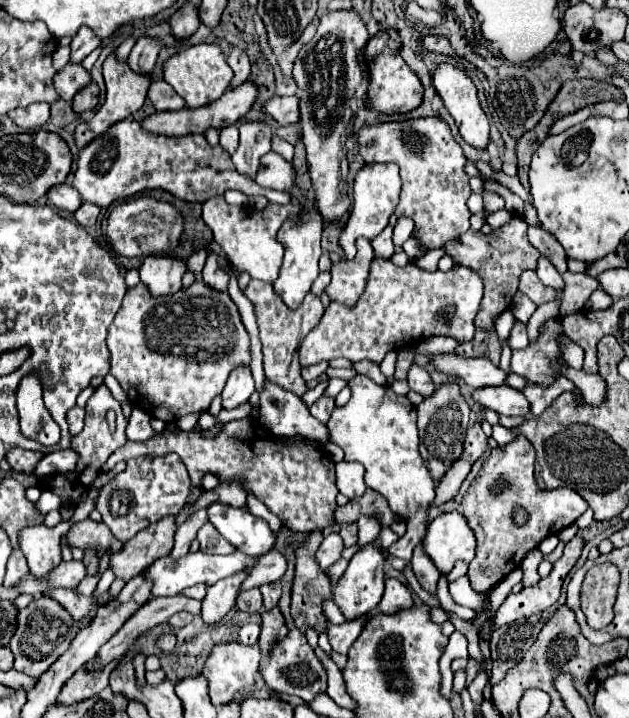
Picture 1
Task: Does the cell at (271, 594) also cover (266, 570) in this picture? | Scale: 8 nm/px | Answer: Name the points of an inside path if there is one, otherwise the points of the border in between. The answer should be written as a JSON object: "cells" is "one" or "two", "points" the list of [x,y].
{"cells":"two","points":[[260,589],[260,587],[263,586],[263,584],[270,584],[271,582],[281,581]]}

